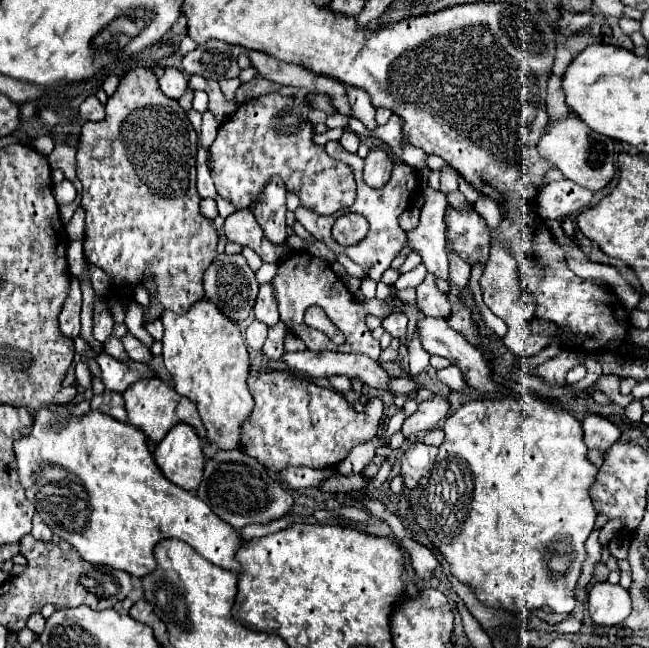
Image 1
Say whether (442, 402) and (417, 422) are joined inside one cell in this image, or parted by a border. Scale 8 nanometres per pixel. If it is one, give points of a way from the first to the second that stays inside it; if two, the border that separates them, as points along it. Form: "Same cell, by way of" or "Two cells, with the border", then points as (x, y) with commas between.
Same cell, by way of (431, 413)

